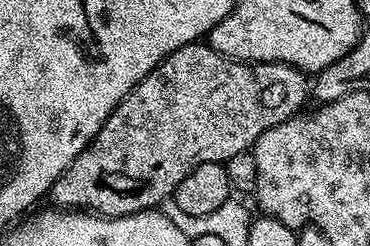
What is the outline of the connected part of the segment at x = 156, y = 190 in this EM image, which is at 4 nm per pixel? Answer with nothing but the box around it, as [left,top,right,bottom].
[51,41,311,215]

